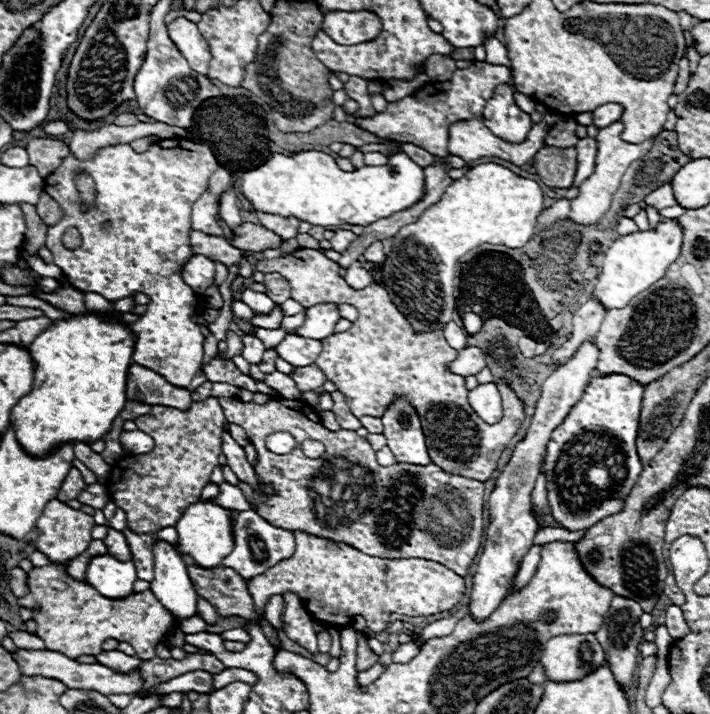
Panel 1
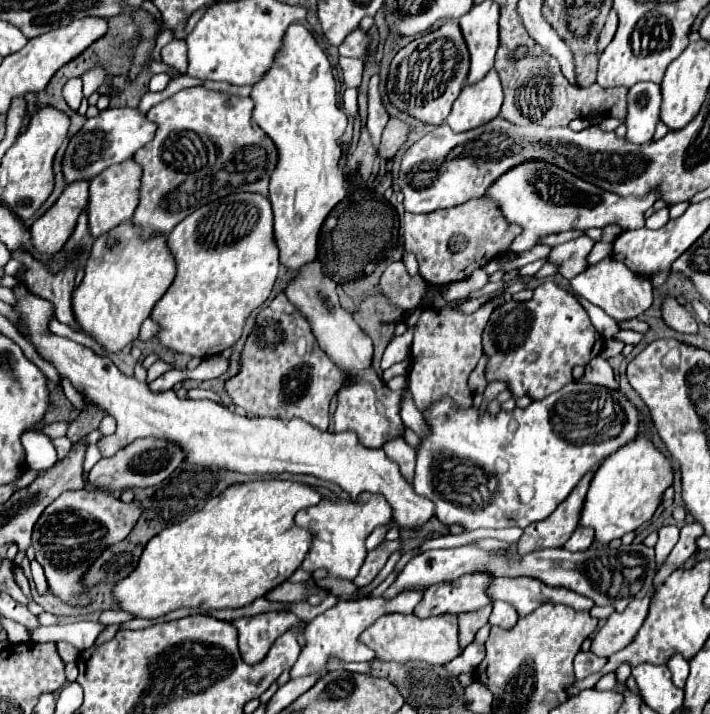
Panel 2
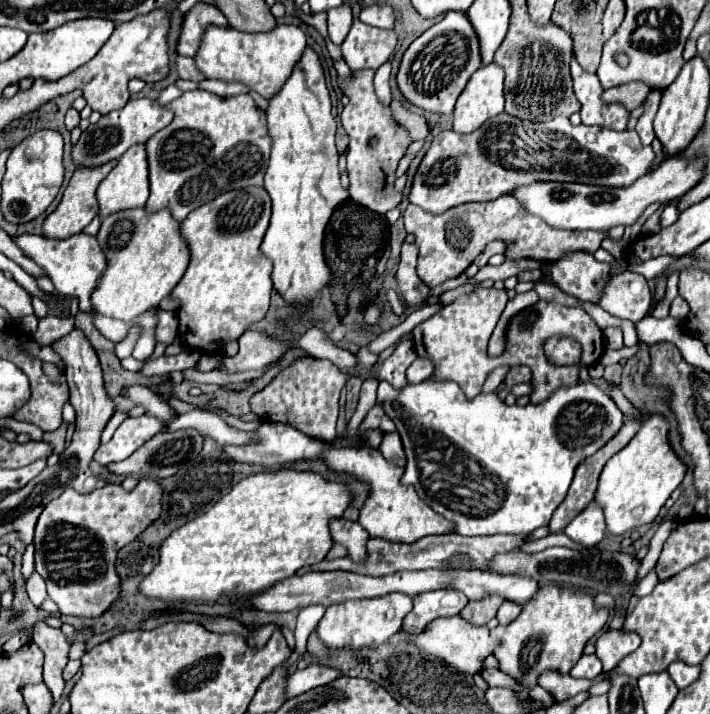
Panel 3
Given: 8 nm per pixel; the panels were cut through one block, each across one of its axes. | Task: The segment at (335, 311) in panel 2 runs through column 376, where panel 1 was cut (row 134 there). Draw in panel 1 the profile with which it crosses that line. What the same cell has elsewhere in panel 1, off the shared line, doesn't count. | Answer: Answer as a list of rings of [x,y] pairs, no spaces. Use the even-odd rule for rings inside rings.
[[[475,60],[468,68],[456,70],[452,74],[456,80],[446,80],[438,84],[426,84],[412,96],[402,98],[400,102],[388,104],[384,112],[378,112],[374,118],[358,120],[360,128],[366,132],[390,138],[398,142],[410,142],[434,156],[446,156],[446,142],[448,142],[448,128],[460,120],[479,119],[483,116],[484,104],[488,96],[492,96],[496,84],[505,84],[512,80],[512,72],[506,66],[494,66],[488,62]],[[460,78],[460,80],[458,80]]]

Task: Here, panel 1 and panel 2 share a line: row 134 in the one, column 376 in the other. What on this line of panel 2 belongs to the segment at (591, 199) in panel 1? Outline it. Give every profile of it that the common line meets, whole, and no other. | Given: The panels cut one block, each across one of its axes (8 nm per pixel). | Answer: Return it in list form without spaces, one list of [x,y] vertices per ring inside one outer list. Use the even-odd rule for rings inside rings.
[[[400,592],[392,600],[362,598],[362,600],[354,600],[354,602],[338,602],[336,606],[322,612],[320,616],[316,616],[306,626],[306,630],[304,630],[306,646],[300,652],[300,656],[298,656],[298,660],[292,668],[292,678],[306,676],[306,674],[312,674],[312,672],[326,674],[326,660],[328,660],[330,654],[338,656],[344,662],[370,662],[376,654],[366,644],[358,642],[358,636],[384,614],[394,614],[394,612],[412,614],[412,610],[420,602],[420,598],[422,598],[422,592]]]

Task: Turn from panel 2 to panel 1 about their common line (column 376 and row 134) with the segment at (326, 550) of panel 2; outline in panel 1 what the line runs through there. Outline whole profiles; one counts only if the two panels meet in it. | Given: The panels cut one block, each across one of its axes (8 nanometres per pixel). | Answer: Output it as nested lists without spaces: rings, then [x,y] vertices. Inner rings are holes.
[[[500,84],[494,88],[492,98],[484,106],[484,124],[492,134],[508,142],[526,140],[532,122],[526,112],[522,112],[514,102],[514,88],[510,84]]]

